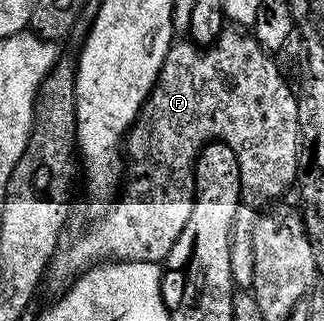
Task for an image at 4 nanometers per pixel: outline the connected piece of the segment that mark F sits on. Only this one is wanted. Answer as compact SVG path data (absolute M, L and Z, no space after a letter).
M235 28L224 30L222 36L215 41L215 45L208 46L206 49L200 48L187 40L176 41L175 45L171 47L169 56L165 60L163 71L157 80L157 84L153 88L153 92L149 96L149 100L143 106L142 112L139 113L139 118L135 121L134 126L131 127L130 134L128 134L125 139L125 158L129 163L125 170L125 178L127 181L125 190L131 193L131 198L125 199L124 202L116 201L114 203L114 205L116 204L115 211L113 211L108 218L101 219L68 254L66 254L66 252L60 253L58 257L54 259L53 265L49 270L49 286L51 282L53 289L59 290L58 292L66 291L72 279L90 270L92 266L102 263L104 260L110 260L112 262L166 263L169 252L173 252L173 244L177 244L177 240L181 240L181 232L185 232L185 224L189 224L189 216L193 216L193 208L195 207L195 164L199 160L199 151L214 141L224 142L226 146L233 148L233 152L237 152L237 160L241 164L243 197L246 205L249 204L253 209L260 209L259 211L262 211L264 208L270 207L276 200L279 200L274 200L274 198L281 197L289 188L291 190L292 187L296 185L296 178L298 176L298 100L292 84L290 86L290 84L279 75L279 70L275 67L274 61L276 61L276 59L262 50L255 37L250 33L240 32Z

